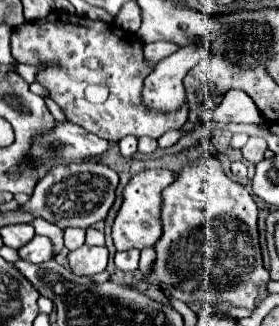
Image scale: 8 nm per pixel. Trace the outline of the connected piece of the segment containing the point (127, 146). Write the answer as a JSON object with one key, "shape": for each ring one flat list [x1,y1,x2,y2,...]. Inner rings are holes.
{"shape":[[125,136,121,142,119,142,119,150,123,154,123,158,131,158,135,152,137,152,138,139,135,136]]}

